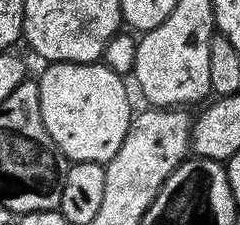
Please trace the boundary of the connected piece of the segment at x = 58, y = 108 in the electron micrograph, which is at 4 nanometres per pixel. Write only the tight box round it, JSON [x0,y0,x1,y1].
[37,61,133,163]

